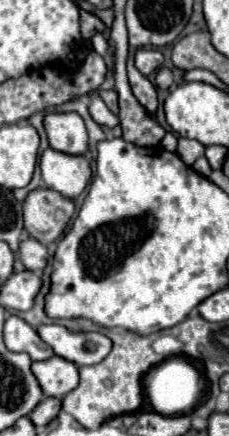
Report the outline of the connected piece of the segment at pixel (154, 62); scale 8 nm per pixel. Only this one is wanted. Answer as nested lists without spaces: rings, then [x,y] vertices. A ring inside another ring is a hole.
[[[144,48],[136,50],[134,66],[136,66],[144,76],[148,76],[148,74],[154,72],[156,68],[160,68],[162,62],[164,62],[164,58],[162,58],[162,54],[160,54],[158,50],[144,50]]]

